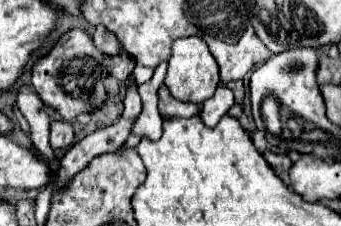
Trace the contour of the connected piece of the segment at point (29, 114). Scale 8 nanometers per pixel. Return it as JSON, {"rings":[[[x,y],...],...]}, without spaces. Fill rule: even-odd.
{"rings":[[[22,88],[18,92],[18,100],[16,100],[18,110],[22,112],[22,116],[26,118],[28,126],[30,126],[30,140],[34,144],[34,148],[48,160],[54,162],[56,156],[50,148],[48,142],[48,130],[50,130],[50,118],[46,114],[46,108],[42,104],[42,100],[38,98],[36,92],[32,92],[30,88]]]}

